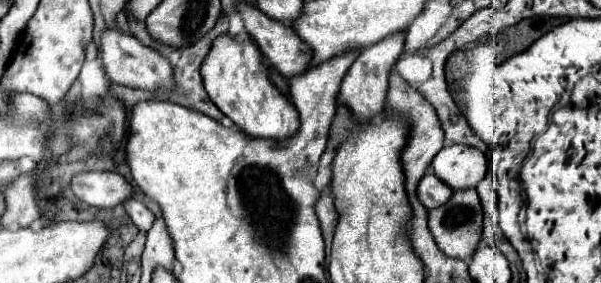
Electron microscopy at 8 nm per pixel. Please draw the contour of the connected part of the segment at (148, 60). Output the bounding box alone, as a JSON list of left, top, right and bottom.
[101,29,171,93]

